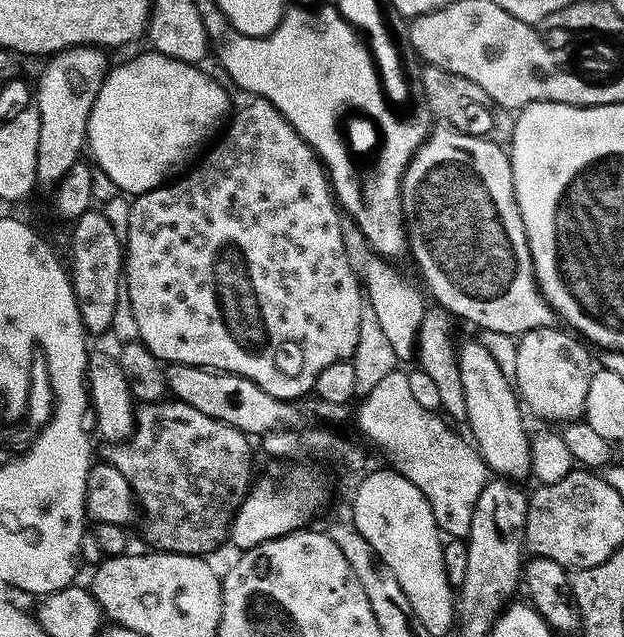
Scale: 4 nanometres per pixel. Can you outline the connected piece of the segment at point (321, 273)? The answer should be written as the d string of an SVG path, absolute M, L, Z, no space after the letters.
M261 100L251 103L238 115L233 115L235 118L234 123L233 118L229 123L230 131L221 135L222 143L203 160L199 170L192 171L187 178L179 177L173 184L159 186L157 190L139 194L133 199L130 234L124 240L124 290L132 304L136 325L140 328L140 341L159 362L202 366L206 370L220 370L224 374L239 374L252 380L252 384L264 388L268 396L293 403L294 398L314 394L314 385L324 368L332 368L332 364L353 359L360 344L361 320L368 314L368 302L364 297L363 283L348 260L342 235L344 218L323 163L273 104Z

